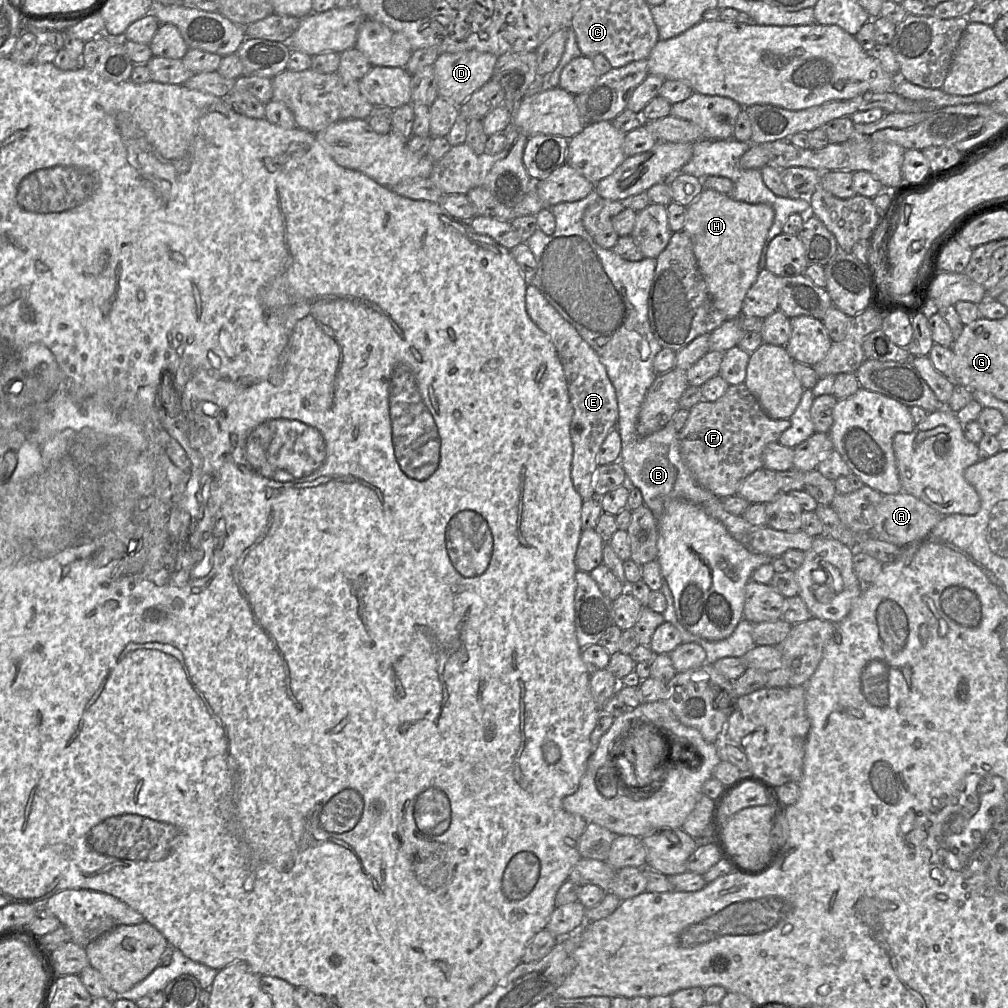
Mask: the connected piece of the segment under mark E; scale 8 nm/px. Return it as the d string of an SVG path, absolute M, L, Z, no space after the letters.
M532 284L526 287L525 304L528 316L550 337L555 346L566 378L573 406L570 435L573 444L571 477L574 488L583 500L597 497L594 490L598 468L597 454L608 433L617 428L618 405L615 389L597 353Z

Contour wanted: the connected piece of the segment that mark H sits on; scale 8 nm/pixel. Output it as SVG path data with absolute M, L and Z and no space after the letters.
M707 188L686 206L682 231L692 241L711 300L726 320L741 315L746 293L758 276L761 250L773 219L774 209L768 204L748 204Z

